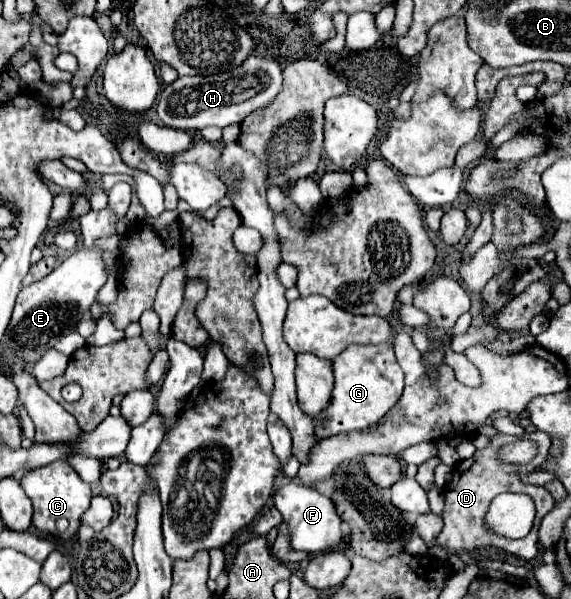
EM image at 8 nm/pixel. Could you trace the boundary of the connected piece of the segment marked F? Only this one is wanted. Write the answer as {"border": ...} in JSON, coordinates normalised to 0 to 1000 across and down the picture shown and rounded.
{"border":[[[511,803],[483,823],[480,843],[490,853],[494,870],[504,880],[508,907],[518,920],[536,920],[536,923],[550,927],[550,923],[564,923],[599,903],[599,866],[588,860],[581,833],[560,826],[550,813],[536,813],[536,810]]]}

